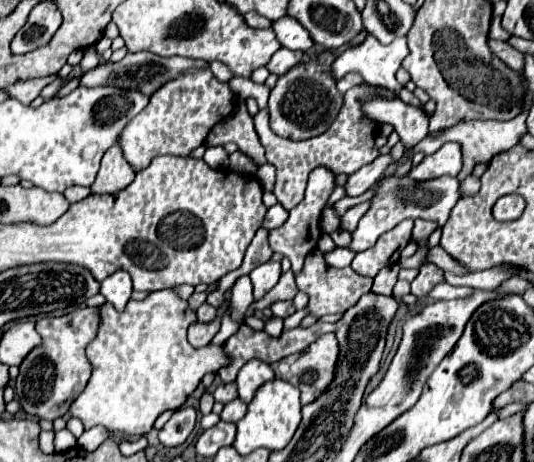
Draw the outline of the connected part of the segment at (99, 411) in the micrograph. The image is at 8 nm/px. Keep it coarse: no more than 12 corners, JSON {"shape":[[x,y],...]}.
{"shape":[[163,289],[99,307],[93,375],[69,413],[141,437],[203,375],[197,315]]}

